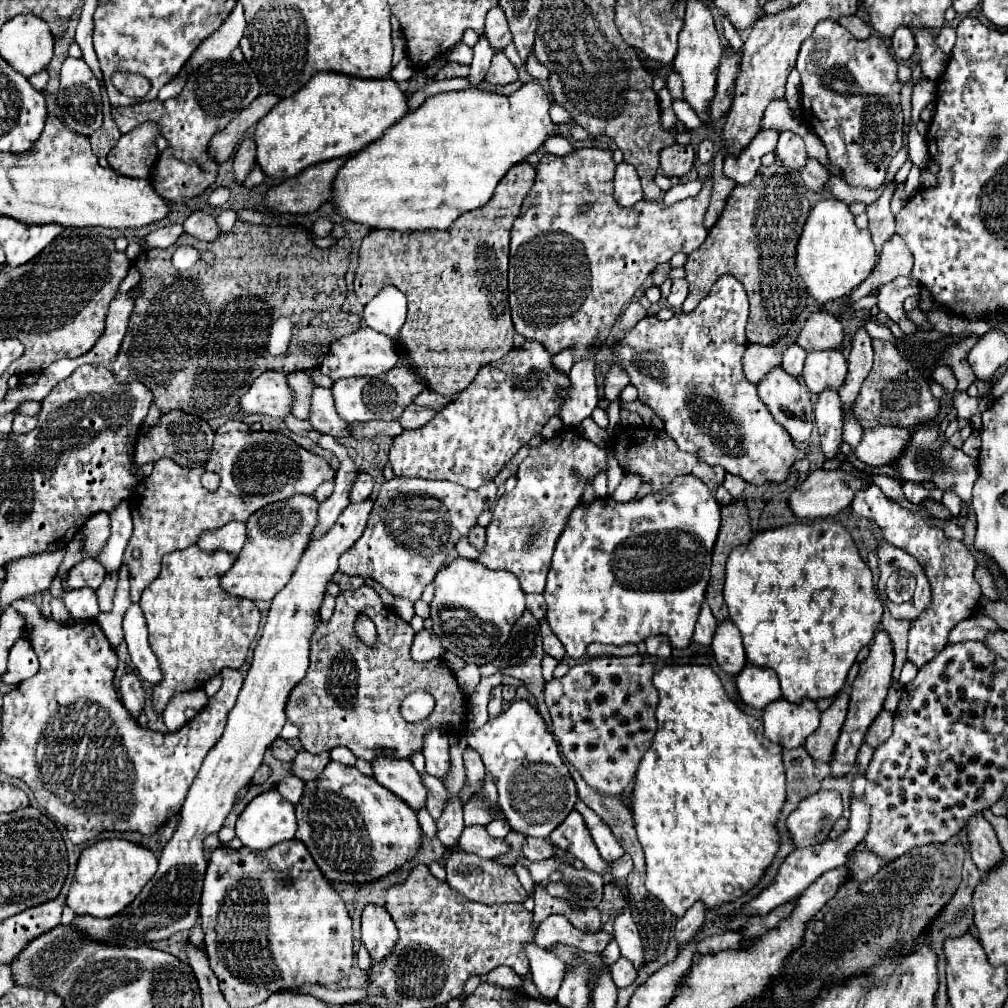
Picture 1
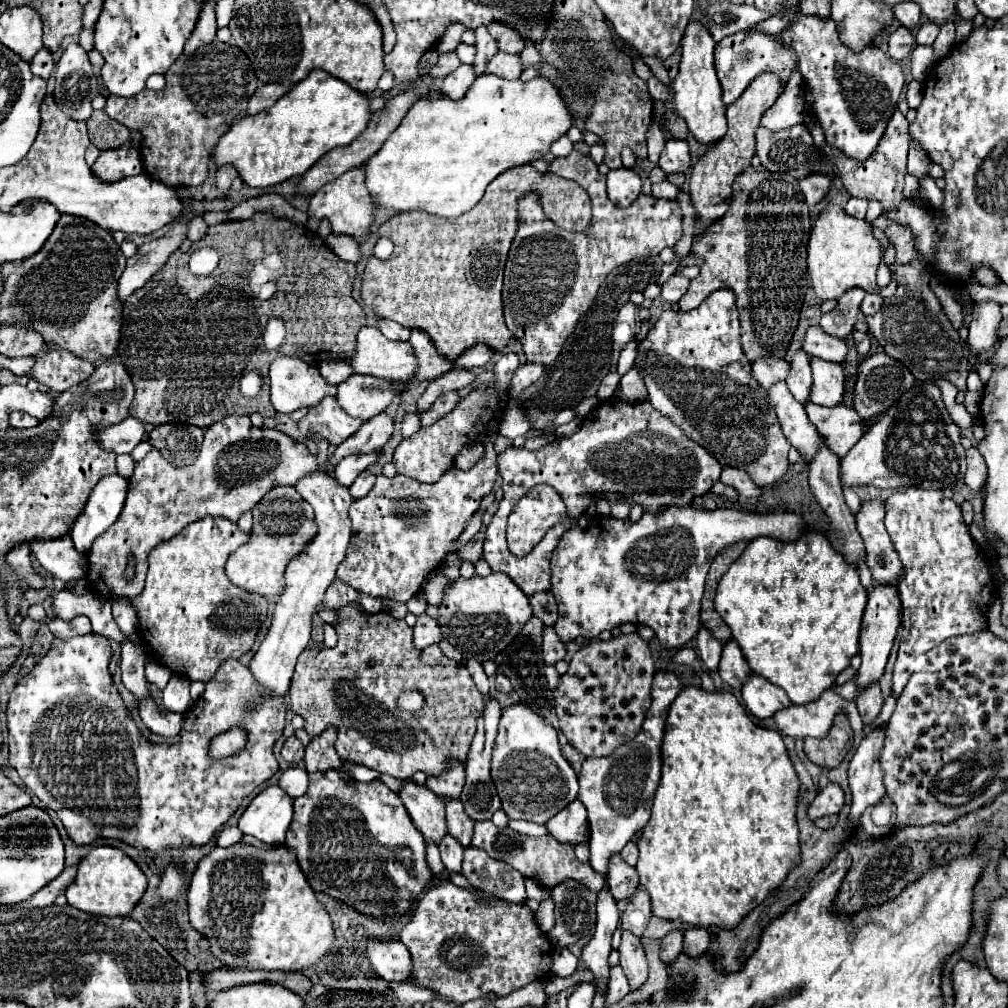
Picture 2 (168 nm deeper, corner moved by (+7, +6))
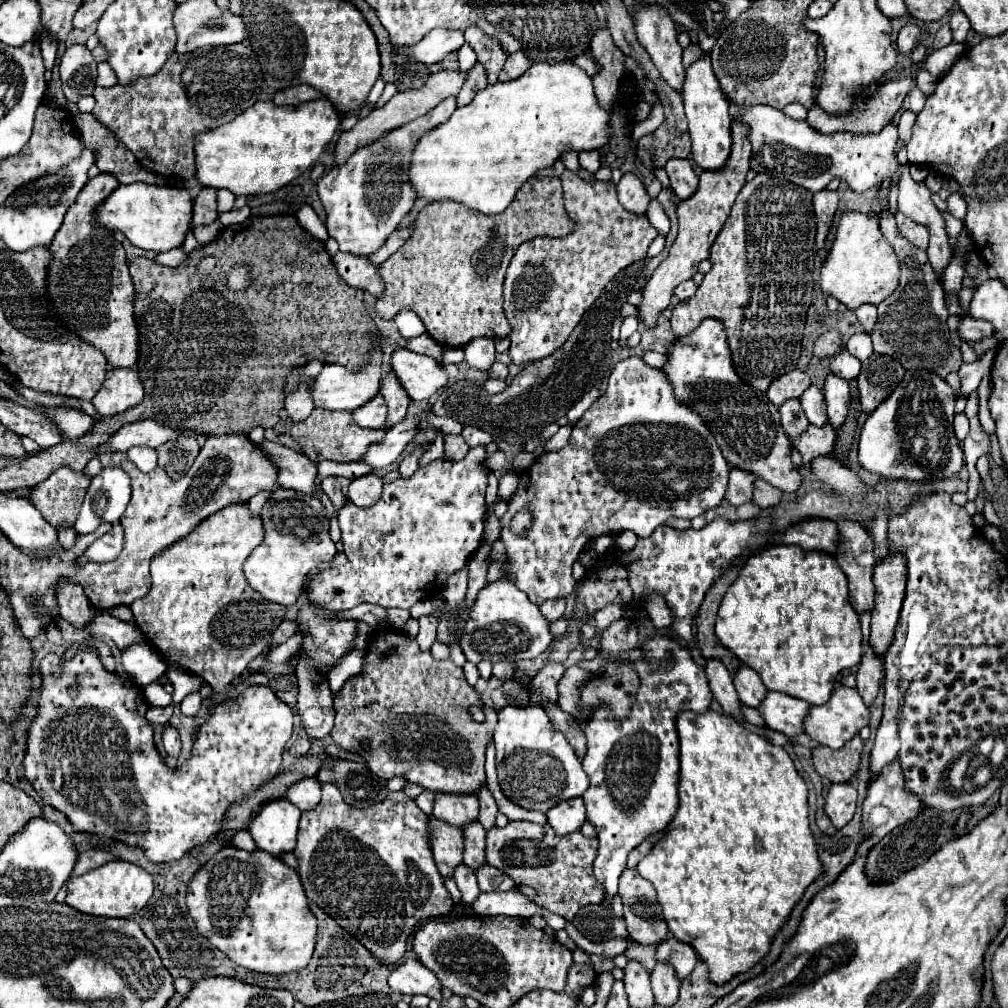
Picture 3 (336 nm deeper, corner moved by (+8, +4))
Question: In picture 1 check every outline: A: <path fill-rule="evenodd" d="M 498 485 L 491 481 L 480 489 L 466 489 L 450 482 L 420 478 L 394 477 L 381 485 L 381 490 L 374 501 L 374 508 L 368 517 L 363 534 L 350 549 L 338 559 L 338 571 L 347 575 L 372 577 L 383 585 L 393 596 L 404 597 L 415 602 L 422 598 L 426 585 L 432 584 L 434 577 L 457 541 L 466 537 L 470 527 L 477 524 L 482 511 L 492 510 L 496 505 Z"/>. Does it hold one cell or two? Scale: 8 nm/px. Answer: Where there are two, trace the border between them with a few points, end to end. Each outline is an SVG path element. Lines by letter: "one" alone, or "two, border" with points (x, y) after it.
A: one

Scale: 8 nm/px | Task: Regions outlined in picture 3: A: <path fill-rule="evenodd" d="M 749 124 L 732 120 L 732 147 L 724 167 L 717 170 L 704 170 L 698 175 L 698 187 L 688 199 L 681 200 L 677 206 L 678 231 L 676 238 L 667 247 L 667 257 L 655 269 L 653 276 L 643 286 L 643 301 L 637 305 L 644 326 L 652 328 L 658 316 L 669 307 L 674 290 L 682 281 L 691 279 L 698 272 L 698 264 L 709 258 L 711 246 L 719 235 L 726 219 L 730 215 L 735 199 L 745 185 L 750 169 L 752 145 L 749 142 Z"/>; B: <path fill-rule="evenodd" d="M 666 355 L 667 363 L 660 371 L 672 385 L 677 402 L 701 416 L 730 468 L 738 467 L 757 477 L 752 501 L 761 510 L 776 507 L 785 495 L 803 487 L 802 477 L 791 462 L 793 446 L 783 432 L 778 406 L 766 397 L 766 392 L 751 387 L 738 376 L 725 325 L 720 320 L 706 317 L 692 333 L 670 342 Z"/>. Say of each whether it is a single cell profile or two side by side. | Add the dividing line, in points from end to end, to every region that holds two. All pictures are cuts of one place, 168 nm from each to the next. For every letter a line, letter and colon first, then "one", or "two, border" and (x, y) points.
A: one
B: two, border (757, 478), (762, 478), (785, 494)

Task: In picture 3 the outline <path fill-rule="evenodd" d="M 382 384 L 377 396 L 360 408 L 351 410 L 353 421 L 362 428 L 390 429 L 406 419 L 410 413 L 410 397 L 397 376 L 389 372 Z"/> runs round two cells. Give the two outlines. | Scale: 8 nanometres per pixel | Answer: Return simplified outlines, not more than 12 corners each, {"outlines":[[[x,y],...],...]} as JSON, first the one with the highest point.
{"outlines":[[[389,372],[380,393],[388,409],[386,430],[406,419],[411,400]],[[381,393],[351,410],[362,428],[384,429],[388,409]]]}

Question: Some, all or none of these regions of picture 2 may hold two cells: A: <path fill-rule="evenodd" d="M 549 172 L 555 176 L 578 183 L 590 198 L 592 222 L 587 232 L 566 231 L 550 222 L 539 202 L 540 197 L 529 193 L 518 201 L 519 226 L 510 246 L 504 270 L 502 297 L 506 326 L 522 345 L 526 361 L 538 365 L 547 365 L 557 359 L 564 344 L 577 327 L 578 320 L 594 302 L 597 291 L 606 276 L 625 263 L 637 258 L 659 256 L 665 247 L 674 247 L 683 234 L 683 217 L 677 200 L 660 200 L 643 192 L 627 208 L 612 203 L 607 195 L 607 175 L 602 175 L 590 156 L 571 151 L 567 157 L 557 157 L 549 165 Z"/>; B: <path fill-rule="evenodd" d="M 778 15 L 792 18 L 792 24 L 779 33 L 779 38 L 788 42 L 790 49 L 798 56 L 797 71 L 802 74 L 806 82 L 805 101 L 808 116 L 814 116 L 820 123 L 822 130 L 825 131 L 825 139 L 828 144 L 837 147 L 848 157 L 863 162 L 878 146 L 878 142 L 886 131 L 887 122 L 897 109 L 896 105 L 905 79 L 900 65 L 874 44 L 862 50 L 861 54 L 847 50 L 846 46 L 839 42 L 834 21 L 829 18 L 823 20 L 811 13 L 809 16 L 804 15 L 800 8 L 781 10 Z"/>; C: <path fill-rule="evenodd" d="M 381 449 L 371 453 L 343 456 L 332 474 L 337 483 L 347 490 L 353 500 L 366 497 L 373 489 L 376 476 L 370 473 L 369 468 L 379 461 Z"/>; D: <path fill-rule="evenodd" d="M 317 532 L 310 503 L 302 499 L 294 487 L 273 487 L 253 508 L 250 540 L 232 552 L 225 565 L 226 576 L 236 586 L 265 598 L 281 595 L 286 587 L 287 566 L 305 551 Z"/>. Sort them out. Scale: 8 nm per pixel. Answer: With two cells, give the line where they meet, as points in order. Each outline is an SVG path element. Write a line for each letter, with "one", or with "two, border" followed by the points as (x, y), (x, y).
A: one
B: one
C: two, border (368, 470), (363, 470), (347, 489)
D: one

